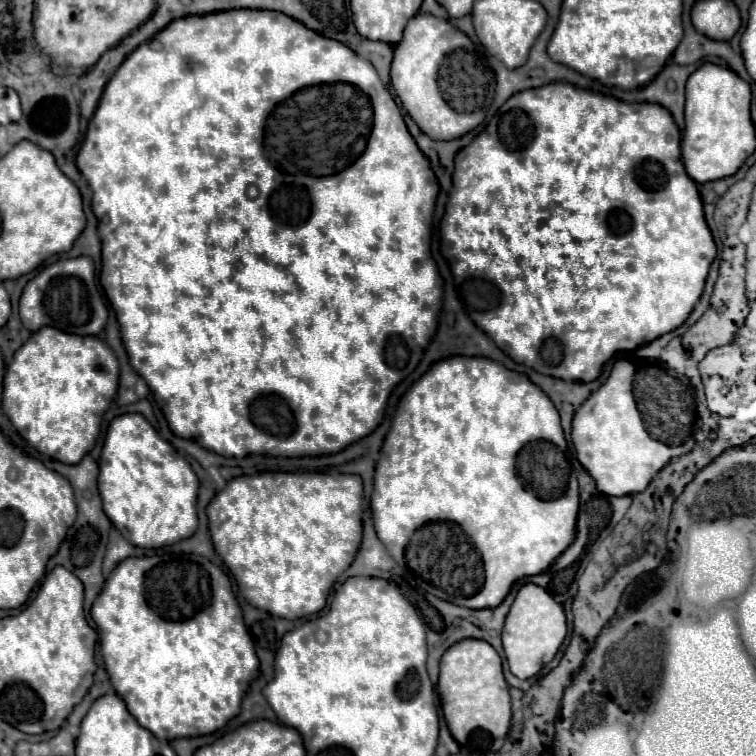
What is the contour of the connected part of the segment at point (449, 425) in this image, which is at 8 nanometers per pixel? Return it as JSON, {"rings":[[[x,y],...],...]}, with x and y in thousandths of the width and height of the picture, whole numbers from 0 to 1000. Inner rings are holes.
{"rings":[[[623,471],[583,474],[573,479],[570,487],[530,526],[517,566],[507,582],[504,606],[496,616],[496,648],[491,656],[496,704],[501,714],[512,722],[520,741],[528,749],[538,749],[546,754],[546,759],[557,770],[554,775],[562,783],[615,804],[655,804],[665,796],[681,767],[721,757],[761,712],[766,646],[761,622],[750,614],[747,601],[750,601],[750,585],[742,569],[739,548],[731,532],[724,526],[724,521],[716,513],[710,513],[697,497],[684,492],[679,495],[676,489],[647,474],[623,474]]]}

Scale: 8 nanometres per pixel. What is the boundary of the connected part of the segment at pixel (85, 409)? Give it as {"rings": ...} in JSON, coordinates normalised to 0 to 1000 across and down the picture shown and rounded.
{"rings":[[[70,431],[49,437],[17,471],[4,505],[4,545],[54,601],[102,614],[131,577],[134,550],[152,526],[157,479],[131,447],[89,442]]]}

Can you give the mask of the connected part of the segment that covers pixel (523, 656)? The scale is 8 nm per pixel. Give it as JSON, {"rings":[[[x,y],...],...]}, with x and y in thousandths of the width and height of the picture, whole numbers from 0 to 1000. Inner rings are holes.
{"rings":[[[692,772],[676,799],[665,828],[665,857],[676,892],[694,899],[708,894],[724,876],[737,865],[745,844],[750,839],[750,820],[745,802],[737,799],[716,775]]]}

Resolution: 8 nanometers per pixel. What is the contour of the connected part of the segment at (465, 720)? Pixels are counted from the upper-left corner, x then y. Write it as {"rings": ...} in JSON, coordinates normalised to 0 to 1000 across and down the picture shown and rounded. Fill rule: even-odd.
{"rings":[[[618,844],[599,852],[583,868],[581,881],[583,889],[578,913],[583,923],[586,947],[599,976],[620,995],[657,995],[665,987],[676,955],[673,905],[665,897],[660,865],[647,849]]]}

